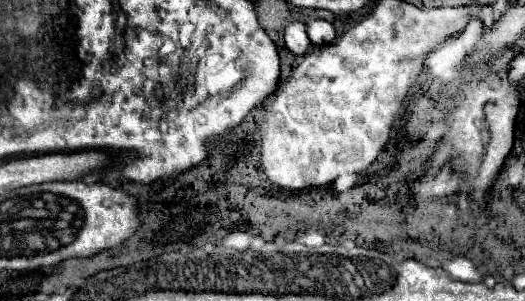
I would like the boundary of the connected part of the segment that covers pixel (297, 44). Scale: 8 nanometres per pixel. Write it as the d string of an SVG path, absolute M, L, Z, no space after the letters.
M294 21L286 27L284 31L284 41L286 41L286 47L294 53L294 55L304 55L308 49L310 49L310 39L306 35L306 25L300 23L300 21Z

